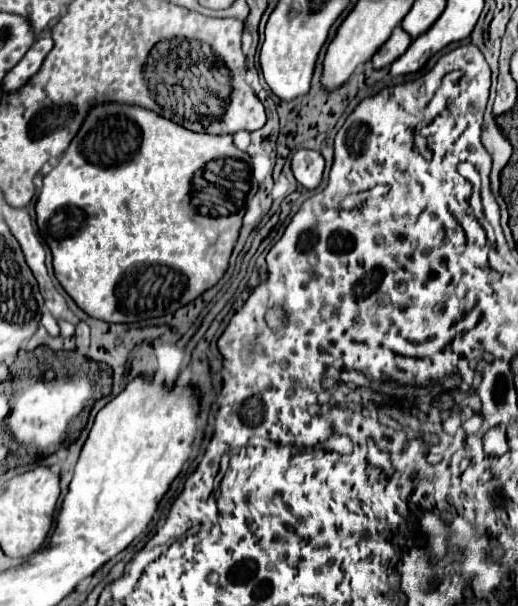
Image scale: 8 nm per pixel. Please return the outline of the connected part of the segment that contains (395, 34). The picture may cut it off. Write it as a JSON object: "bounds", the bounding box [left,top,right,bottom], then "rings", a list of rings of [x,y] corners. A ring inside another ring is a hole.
{"bounds":[372,27,410,69],"rings":[[[396,27],[390,35],[390,39],[374,53],[372,57],[372,63],[374,63],[374,69],[382,69],[382,67],[388,67],[392,65],[410,45],[410,37],[406,35],[406,31],[402,27]]]}

